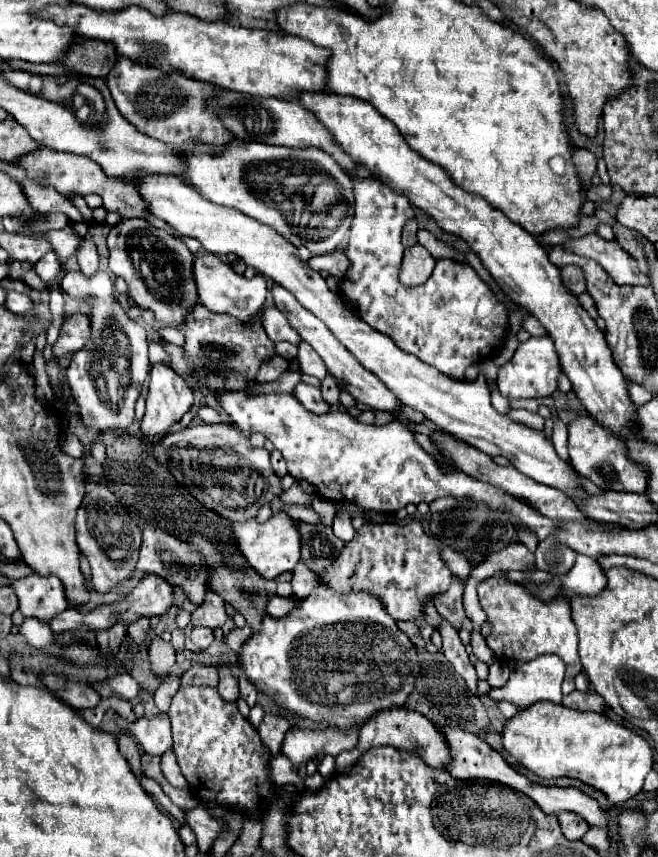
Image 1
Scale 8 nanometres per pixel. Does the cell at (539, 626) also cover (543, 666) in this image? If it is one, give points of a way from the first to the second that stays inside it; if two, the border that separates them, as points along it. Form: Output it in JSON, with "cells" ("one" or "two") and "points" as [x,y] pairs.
{"cells":"two","points":[[516,663],[524,664],[547,654],[557,655],[557,658],[560,658],[561,662],[564,662],[565,665],[565,677],[563,680],[562,687]]}

